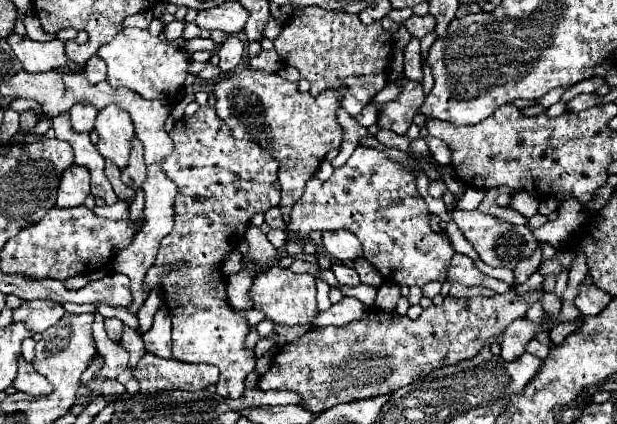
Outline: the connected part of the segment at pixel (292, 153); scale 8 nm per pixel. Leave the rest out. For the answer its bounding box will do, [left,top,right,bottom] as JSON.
[213,67,343,205]

